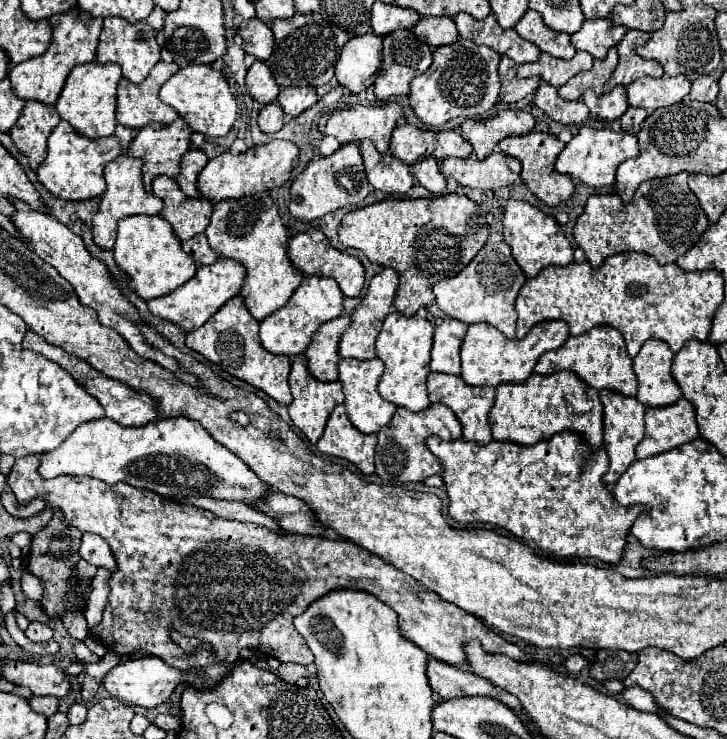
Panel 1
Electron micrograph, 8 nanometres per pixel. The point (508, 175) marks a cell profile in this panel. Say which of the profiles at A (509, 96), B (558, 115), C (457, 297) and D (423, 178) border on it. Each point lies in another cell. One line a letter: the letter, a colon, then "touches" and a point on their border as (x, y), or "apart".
A: apart
B: apart
C: apart
D: touches (441, 172)

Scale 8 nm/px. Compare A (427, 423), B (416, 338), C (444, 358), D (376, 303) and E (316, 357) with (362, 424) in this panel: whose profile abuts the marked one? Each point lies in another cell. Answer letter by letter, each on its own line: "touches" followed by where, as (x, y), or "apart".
A: touches (388, 421)
B: touches (377, 384)
C: apart
D: touches (357, 358)
E: touches (337, 369)

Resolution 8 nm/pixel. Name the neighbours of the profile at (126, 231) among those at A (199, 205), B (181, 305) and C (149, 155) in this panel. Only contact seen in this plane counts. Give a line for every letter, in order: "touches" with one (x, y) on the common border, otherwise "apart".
A: touches (171, 228)
B: touches (174, 289)
C: apart

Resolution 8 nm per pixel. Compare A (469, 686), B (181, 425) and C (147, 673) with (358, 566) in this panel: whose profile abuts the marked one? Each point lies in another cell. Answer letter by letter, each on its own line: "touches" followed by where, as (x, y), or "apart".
A: touches (447, 662)
B: touches (97, 479)
C: touches (165, 662)

